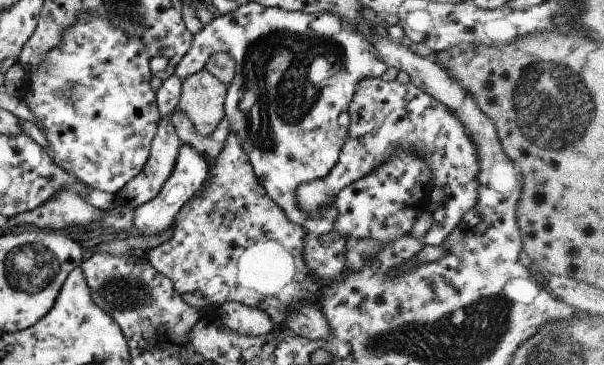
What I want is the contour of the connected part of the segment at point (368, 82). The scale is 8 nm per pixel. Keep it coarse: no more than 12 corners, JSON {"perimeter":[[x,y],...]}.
{"perimeter":[[367,77],[337,165],[303,184],[311,217],[395,149],[443,189],[426,246],[479,197],[479,153],[455,111],[410,82]]}

